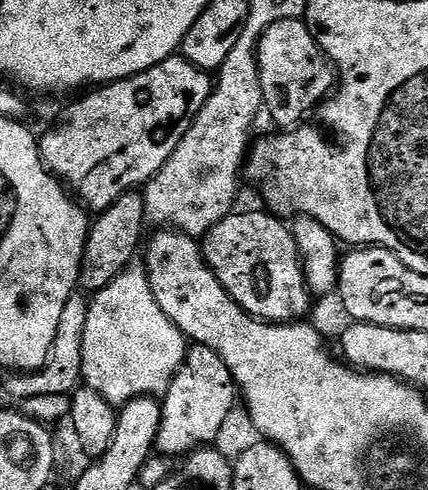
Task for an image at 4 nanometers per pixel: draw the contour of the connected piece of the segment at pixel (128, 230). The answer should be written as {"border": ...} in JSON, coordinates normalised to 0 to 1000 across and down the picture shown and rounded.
{"border":[[[322,394],[283,398],[271,410],[262,410],[262,418],[252,418],[252,427],[227,433],[210,457],[201,506],[192,518],[192,555],[182,561],[189,592],[217,598],[250,586],[325,518],[336,496],[332,469],[343,469],[343,463],[339,410]]]}

